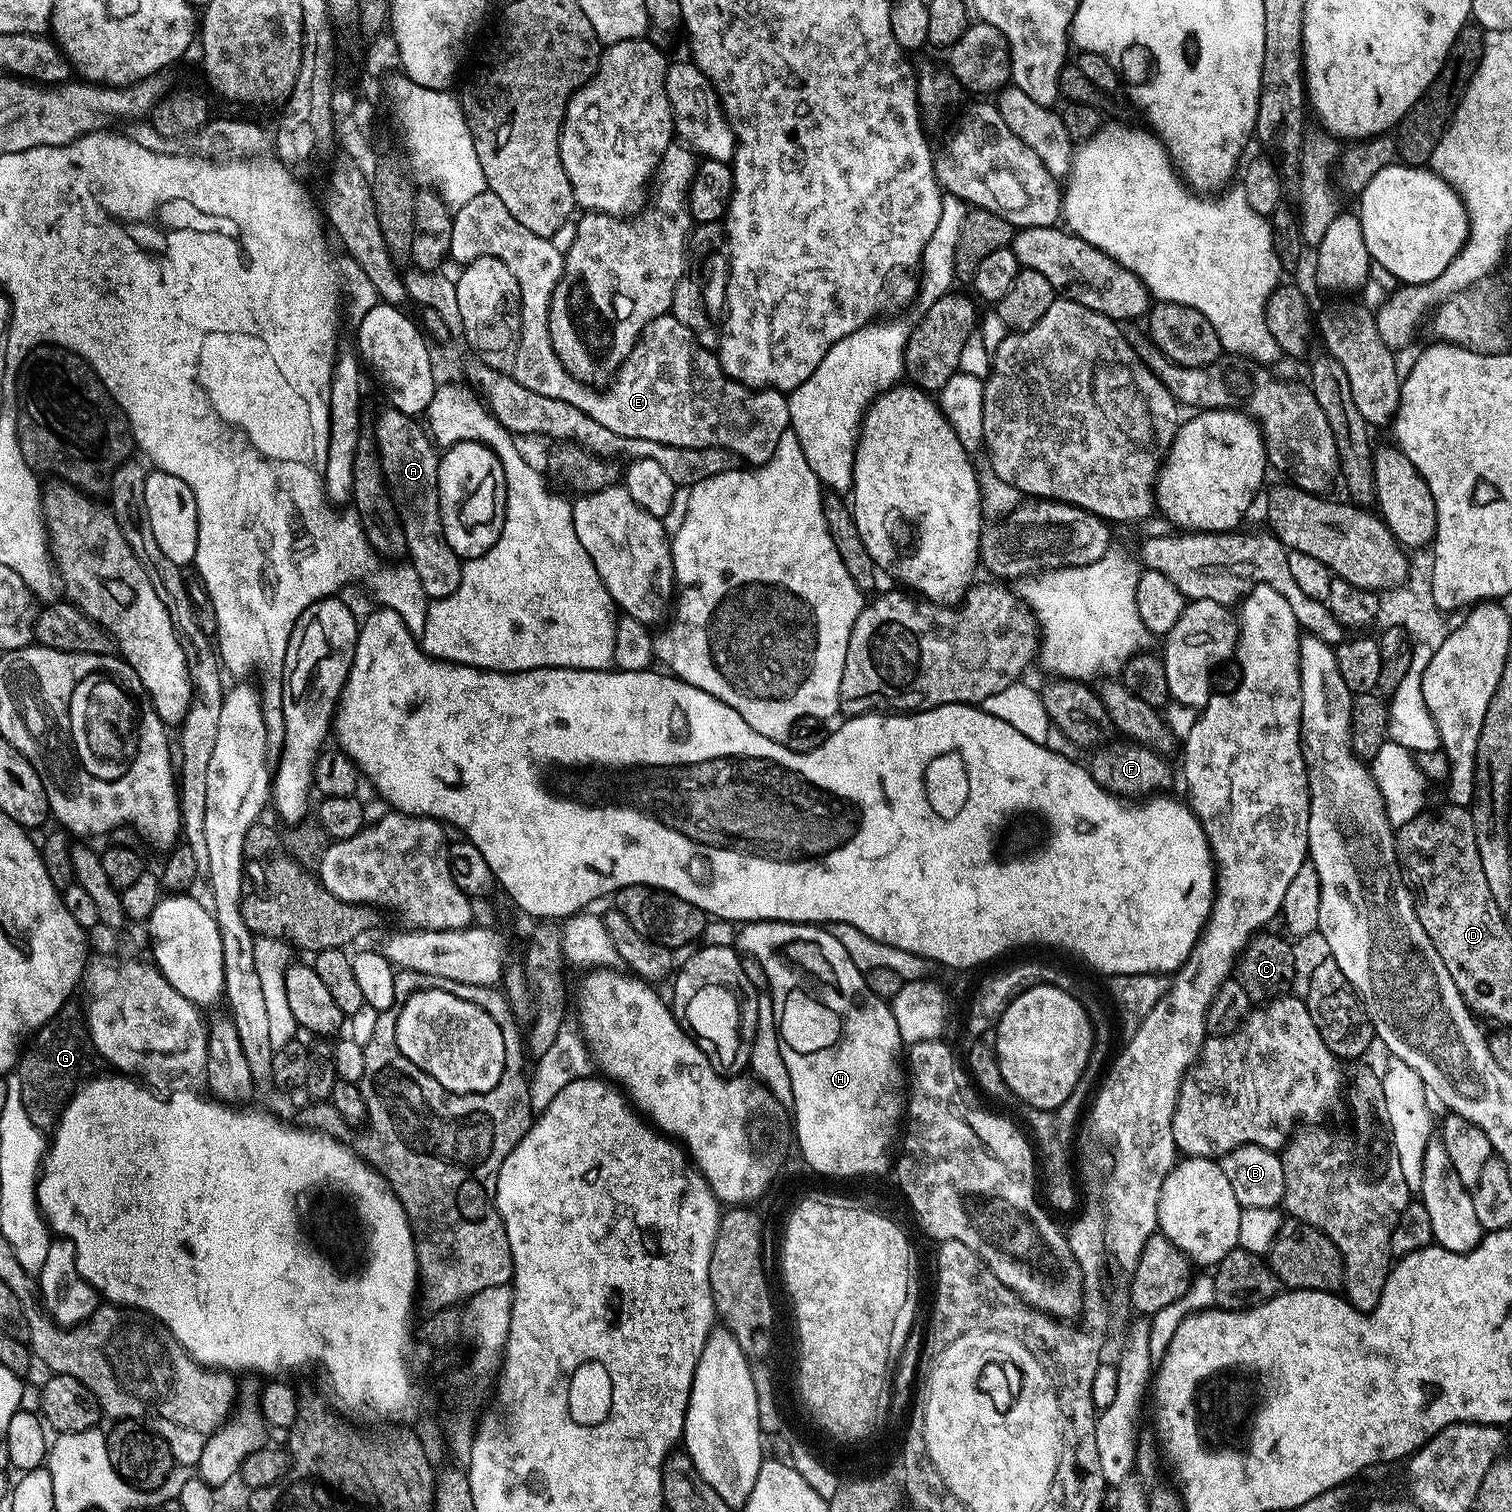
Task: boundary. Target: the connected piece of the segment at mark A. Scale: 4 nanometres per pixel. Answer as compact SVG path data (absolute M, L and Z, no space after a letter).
M391 406L385 409L376 420L374 448L379 455L384 478L392 490L396 509L400 511L411 566L418 574L422 590L426 590L429 601L441 600L458 590L464 566L462 558L450 550L450 542L446 542L446 534L442 530L438 494L438 448L417 417L407 416Z

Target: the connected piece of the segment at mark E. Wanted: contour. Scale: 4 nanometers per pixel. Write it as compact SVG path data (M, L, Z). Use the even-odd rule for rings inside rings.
M486 190L478 194L478 198L470 198L466 206L455 209L448 255L453 261L456 259L459 262L477 260L479 256L493 256L510 266L510 274L514 274L520 291L520 331L510 375L526 386L526 390L534 390L534 394L546 394L546 398L558 398L558 402L570 402L570 406L578 406L582 414L590 414L594 422L602 422L602 426L606 426L606 430L614 430L614 434L622 434L626 438L646 438L666 446L725 448L739 456L748 466L767 464L774 450L778 450L782 434L789 431L790 410L785 393L775 388L748 388L731 380L722 370L719 355L702 347L695 334L686 330L686 326L682 326L682 322L670 314L654 318L654 322L646 325L634 350L630 350L626 362L616 371L607 390L586 390L584 383L576 380L566 370L566 366L558 362L558 354L554 354L554 346L550 342L548 311L554 290L564 273L564 253L552 245L549 237L530 234L530 230L526 230L526 226L522 226L522 222L518 222L510 210L506 210L498 194Z

